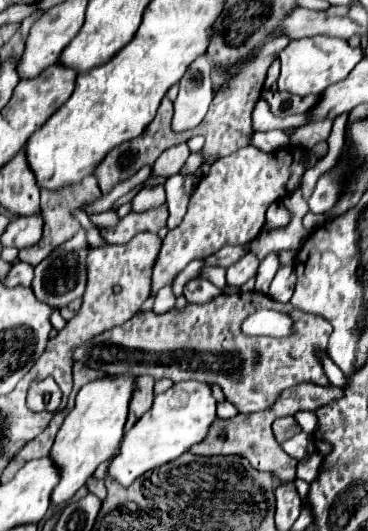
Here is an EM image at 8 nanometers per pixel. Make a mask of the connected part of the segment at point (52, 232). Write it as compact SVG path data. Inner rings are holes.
M96 176L84 178L84 182L82 182L80 186L68 186L68 190L56 190L56 192L42 190L40 194L42 194L42 204L40 204L40 208L42 208L42 218L44 218L42 238L40 238L36 244L20 250L20 254L18 254L18 258L20 258L22 262L28 262L28 264L32 264L32 266L36 266L38 262L42 262L56 246L60 246L62 242L70 240L70 238L80 230L80 222L76 220L74 212L76 212L76 210L86 210L86 206L90 206L92 202L96 202L96 200L102 196L102 192L100 192L100 188L98 188Z

